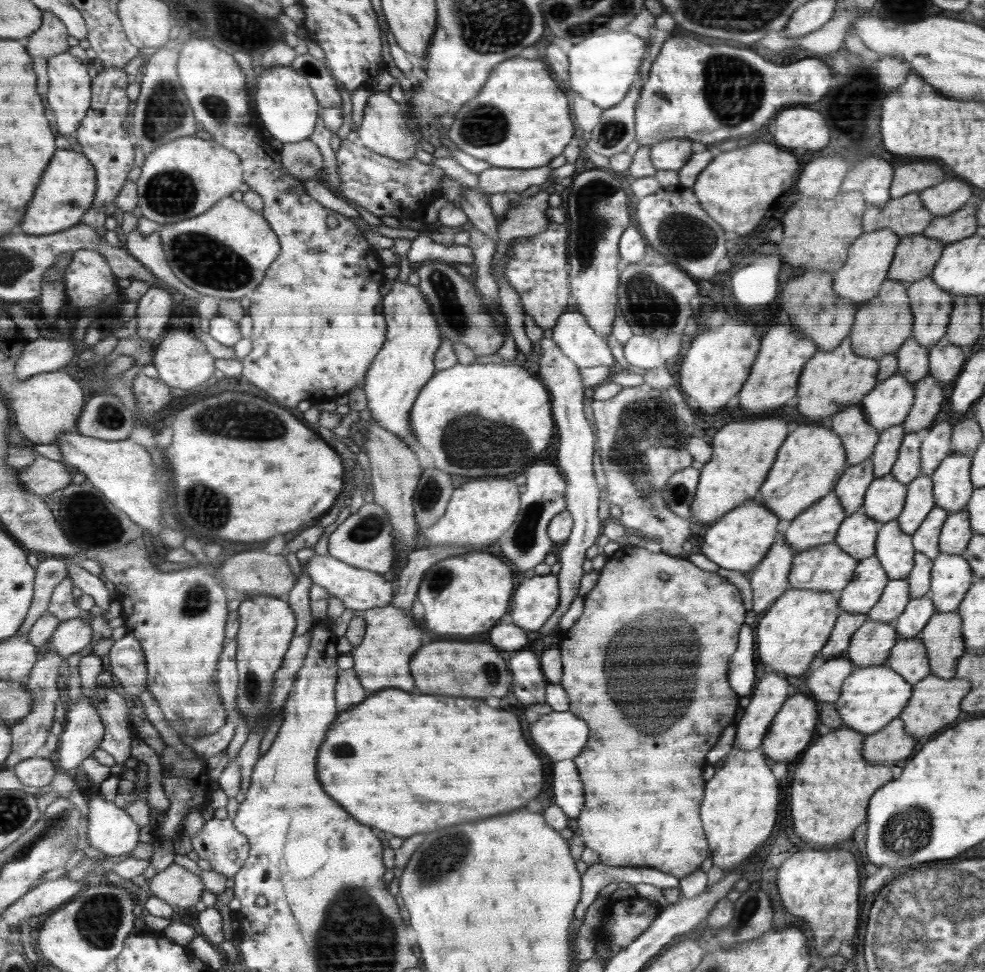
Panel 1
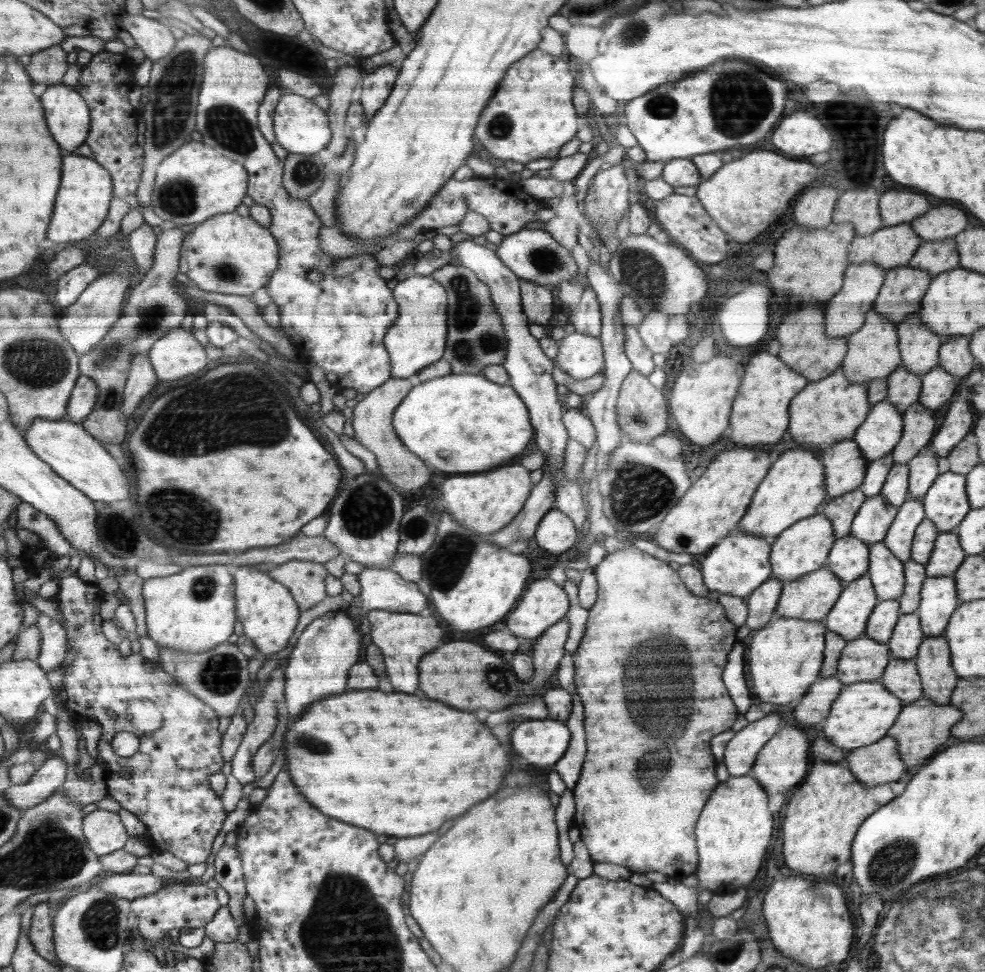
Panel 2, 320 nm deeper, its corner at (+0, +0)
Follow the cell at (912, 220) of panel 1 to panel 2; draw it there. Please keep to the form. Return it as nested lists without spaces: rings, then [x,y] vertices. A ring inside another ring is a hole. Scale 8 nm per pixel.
[[[910,222],[900,223],[896,226],[882,227],[872,234],[866,236],[856,236],[852,242],[852,250],[850,256],[854,256],[853,264],[860,264],[861,262],[873,262],[880,264],[888,273],[890,268],[898,268],[899,266],[906,266],[910,259],[914,256],[918,247],[923,243],[911,227]]]

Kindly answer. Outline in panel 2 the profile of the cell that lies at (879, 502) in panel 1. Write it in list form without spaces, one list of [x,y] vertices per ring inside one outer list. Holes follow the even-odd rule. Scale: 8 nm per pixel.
[[[880,492],[870,496],[853,520],[850,535],[866,542],[869,546],[884,541],[897,516],[899,507],[892,506]]]

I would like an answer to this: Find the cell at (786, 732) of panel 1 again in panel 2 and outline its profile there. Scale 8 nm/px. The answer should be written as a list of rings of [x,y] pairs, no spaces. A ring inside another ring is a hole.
[[[786,726],[782,728],[782,732],[778,731],[778,736],[773,736],[770,744],[766,743],[766,748],[762,747],[762,756],[757,756],[756,762],[750,774],[759,781],[766,792],[776,794],[777,792],[792,792],[794,786],[806,776],[808,772],[808,736],[794,726]]]

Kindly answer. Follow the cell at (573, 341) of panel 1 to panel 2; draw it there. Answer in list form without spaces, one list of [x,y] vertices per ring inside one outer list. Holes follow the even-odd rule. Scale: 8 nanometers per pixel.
[[[589,286],[584,289],[582,298],[576,305],[576,311],[571,314],[570,320],[577,333],[593,337],[599,336],[602,313],[597,294],[592,287]]]

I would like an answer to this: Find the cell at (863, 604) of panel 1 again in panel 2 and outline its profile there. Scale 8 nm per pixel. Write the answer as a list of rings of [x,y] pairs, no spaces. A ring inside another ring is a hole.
[[[866,572],[845,586],[824,623],[830,631],[850,642],[865,634],[870,615],[879,602],[871,576]]]

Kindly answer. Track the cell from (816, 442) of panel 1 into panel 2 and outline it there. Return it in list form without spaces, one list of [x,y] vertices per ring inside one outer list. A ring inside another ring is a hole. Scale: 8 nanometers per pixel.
[[[804,447],[798,450],[788,450],[778,458],[771,470],[761,482],[762,488],[757,488],[758,496],[754,494],[753,502],[744,518],[735,529],[738,533],[749,533],[765,539],[766,536],[778,537],[782,532],[793,527],[794,523],[816,513],[816,508],[828,496],[826,489],[826,472],[824,462],[820,462],[812,449]]]

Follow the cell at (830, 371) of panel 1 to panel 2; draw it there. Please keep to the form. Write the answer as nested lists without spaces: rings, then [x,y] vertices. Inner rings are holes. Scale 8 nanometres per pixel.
[[[838,367],[825,379],[810,382],[790,404],[790,436],[796,444],[812,450],[817,450],[823,444],[830,447],[841,440],[853,438],[871,410],[867,383],[850,381],[844,369]]]

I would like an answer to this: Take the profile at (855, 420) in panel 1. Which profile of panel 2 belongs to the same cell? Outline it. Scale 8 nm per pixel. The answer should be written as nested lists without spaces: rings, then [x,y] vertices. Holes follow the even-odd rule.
[[[853,438],[841,440],[824,449],[826,501],[845,495],[858,488],[863,482],[868,462]]]

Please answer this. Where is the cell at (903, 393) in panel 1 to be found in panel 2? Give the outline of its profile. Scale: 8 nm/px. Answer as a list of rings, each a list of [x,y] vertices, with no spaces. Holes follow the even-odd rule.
[[[886,400],[874,405],[868,419],[857,429],[853,439],[857,441],[866,461],[872,463],[891,455],[904,430],[903,414],[893,402]]]

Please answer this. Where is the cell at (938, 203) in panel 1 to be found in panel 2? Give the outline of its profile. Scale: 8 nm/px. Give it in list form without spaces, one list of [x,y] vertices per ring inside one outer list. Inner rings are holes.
[[[936,206],[910,223],[924,241],[944,240],[960,235],[968,226],[968,216],[952,206]]]

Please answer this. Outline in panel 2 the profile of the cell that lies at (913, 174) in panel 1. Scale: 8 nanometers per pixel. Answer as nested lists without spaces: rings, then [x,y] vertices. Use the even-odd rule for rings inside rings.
[[[910,189],[888,190],[881,198],[881,216],[886,228],[911,222],[928,210],[930,202],[920,194],[912,194]]]

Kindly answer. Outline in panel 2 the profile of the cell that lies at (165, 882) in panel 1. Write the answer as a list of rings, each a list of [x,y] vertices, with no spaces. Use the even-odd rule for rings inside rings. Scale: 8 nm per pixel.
[[[126,872],[113,873],[112,876],[99,882],[97,886],[99,890],[107,892],[107,894],[133,902],[136,898],[154,894],[166,883],[164,878],[154,876],[152,873],[142,876],[142,874]]]

